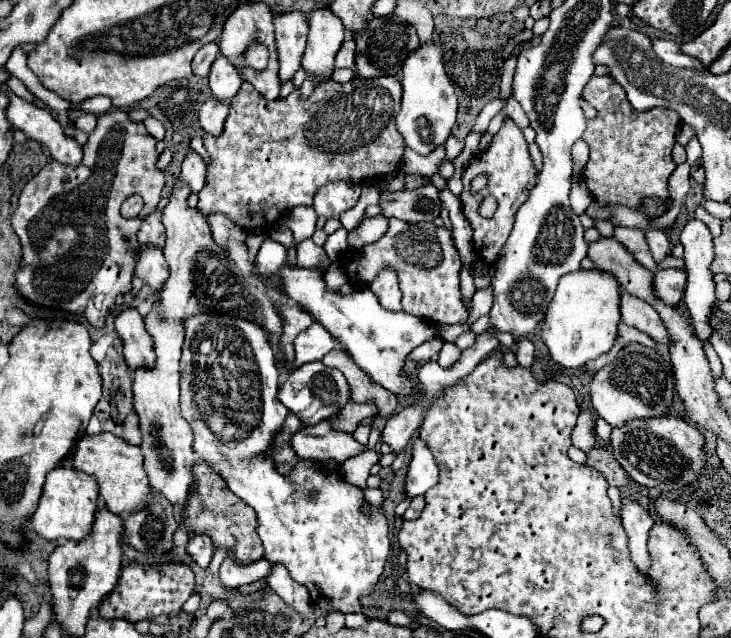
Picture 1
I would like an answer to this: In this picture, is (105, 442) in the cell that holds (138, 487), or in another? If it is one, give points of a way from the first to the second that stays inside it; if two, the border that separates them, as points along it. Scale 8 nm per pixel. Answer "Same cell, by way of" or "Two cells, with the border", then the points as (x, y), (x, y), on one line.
Same cell, by way of (113, 471)

